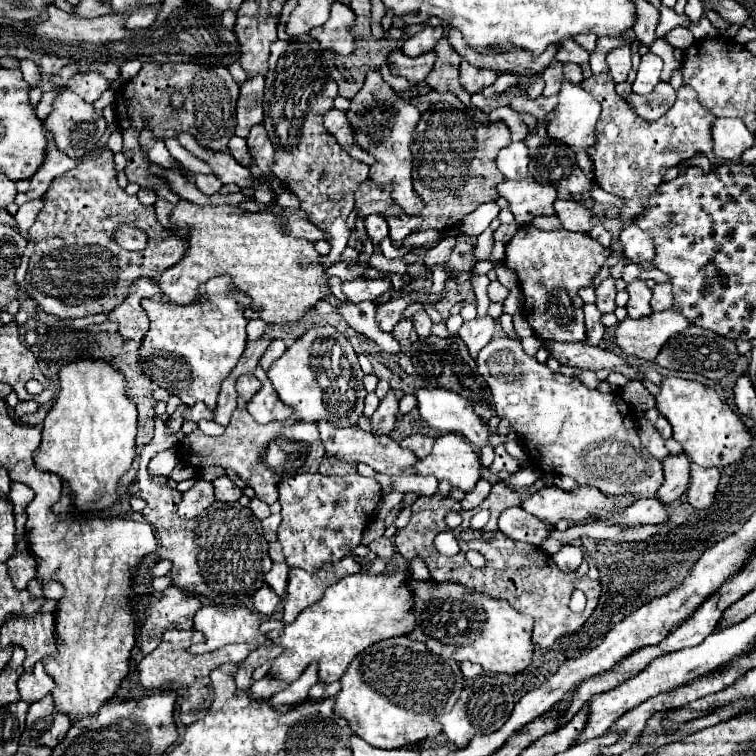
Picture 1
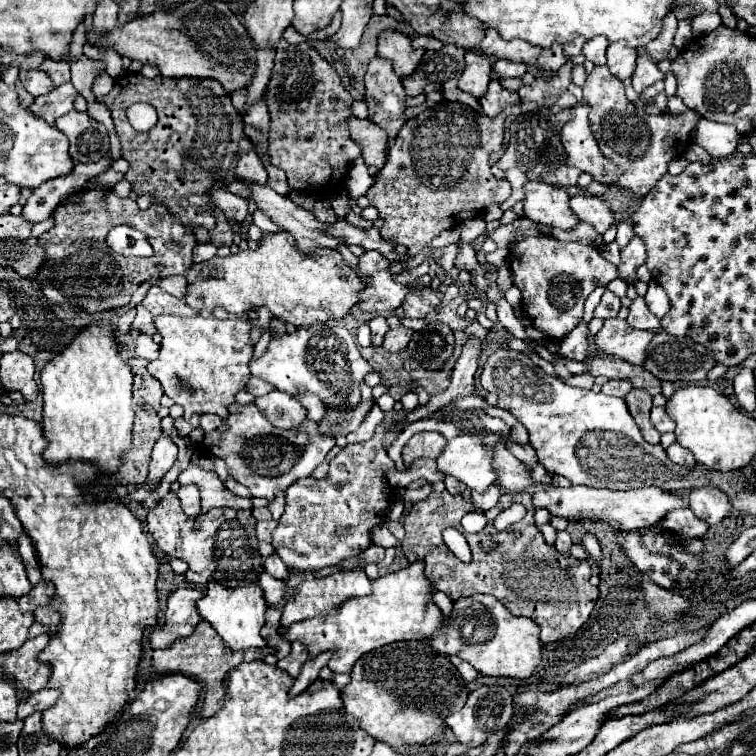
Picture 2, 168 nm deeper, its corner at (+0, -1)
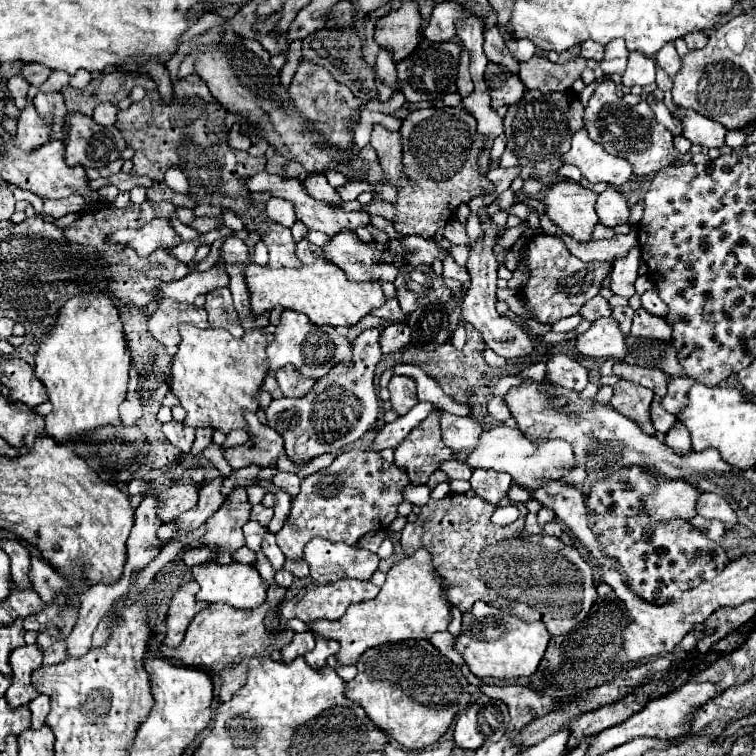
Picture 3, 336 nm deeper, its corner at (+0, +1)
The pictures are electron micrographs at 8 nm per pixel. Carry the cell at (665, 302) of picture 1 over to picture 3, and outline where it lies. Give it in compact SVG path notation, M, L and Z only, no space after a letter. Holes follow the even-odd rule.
M655 287L647 289L643 295L641 295L641 301L643 301L643 309L653 313L653 315L659 315L659 317L665 317L667 315L667 305L661 301L659 293Z

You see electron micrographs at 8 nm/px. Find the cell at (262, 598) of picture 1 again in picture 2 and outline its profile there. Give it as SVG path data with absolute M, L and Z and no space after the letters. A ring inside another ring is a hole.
M263 571L263 573L259 575L259 585L261 585L263 591L265 591L265 601L267 601L269 605L277 605L277 603L283 599L287 581L275 579L275 577L271 577L269 573Z

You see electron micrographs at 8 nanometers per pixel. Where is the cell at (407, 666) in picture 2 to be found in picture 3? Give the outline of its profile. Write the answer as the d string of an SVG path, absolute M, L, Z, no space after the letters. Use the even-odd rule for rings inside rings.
M407 639L367 649L357 661L357 677L345 685L345 695L359 703L367 717L405 749L425 749L451 727L457 711L471 703L461 669L425 639Z

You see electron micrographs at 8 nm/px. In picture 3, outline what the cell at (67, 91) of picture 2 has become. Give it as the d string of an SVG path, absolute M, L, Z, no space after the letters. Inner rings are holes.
M29 99L27 107L19 115L19 127L15 135L17 145L23 151L33 151L49 139L49 133L51 133L51 117L41 117Z

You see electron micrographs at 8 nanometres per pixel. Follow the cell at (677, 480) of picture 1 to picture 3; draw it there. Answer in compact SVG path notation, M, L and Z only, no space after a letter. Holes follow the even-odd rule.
M675 423L673 429L667 433L667 439L665 439L667 447L671 447L677 455L685 455L687 451L691 451L691 437L689 437L689 431L687 427L683 427L683 423Z

